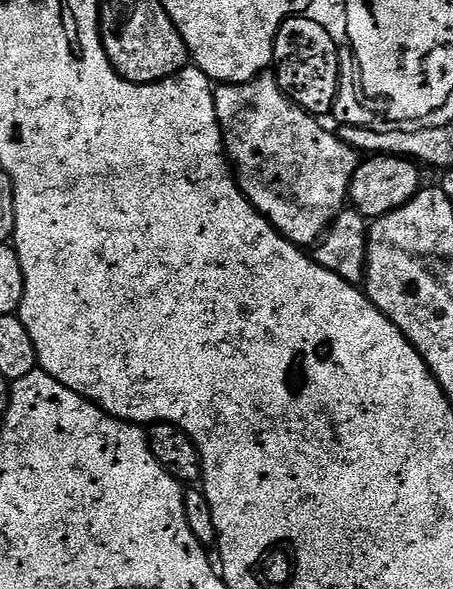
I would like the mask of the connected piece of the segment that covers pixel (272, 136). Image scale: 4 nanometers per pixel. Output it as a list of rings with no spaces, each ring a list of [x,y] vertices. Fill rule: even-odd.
[[[261,75],[255,81],[244,81],[241,85],[220,83],[215,86],[214,92],[216,94],[216,114],[220,120],[220,130],[224,132],[224,147],[231,164],[234,166],[234,176],[240,189],[244,192],[244,196],[288,241],[292,241],[301,247],[315,246],[316,242],[328,232],[328,227],[332,224],[332,220],[339,213],[344,212],[346,206],[349,204],[352,176],[355,175],[358,164],[357,150],[353,149],[343,136],[335,137],[330,130],[323,129],[320,126],[323,124],[313,114],[300,108],[287,93],[280,90],[280,84],[277,83],[275,76]]]

